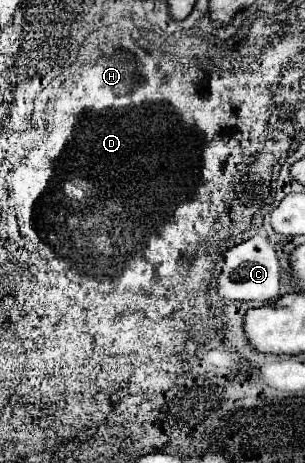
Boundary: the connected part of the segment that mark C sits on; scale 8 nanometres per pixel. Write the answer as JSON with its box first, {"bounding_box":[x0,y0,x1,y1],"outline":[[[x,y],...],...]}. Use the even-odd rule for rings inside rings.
{"bounding_box":[216,235,280,301],"outline":[[[256,235],[240,245],[234,245],[224,255],[224,267],[216,277],[216,293],[222,299],[238,299],[238,301],[270,301],[278,295],[280,287],[280,263],[274,247],[266,235]]]}

